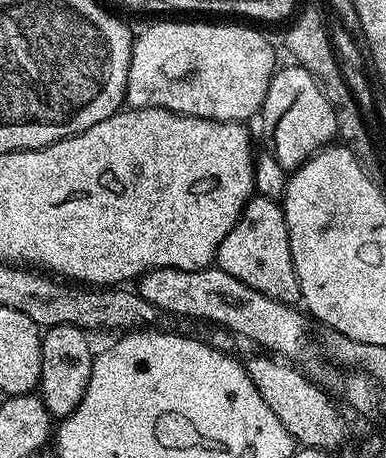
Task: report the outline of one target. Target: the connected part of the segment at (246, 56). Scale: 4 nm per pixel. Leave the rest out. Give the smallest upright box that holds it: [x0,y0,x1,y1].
[125,19,275,123]

